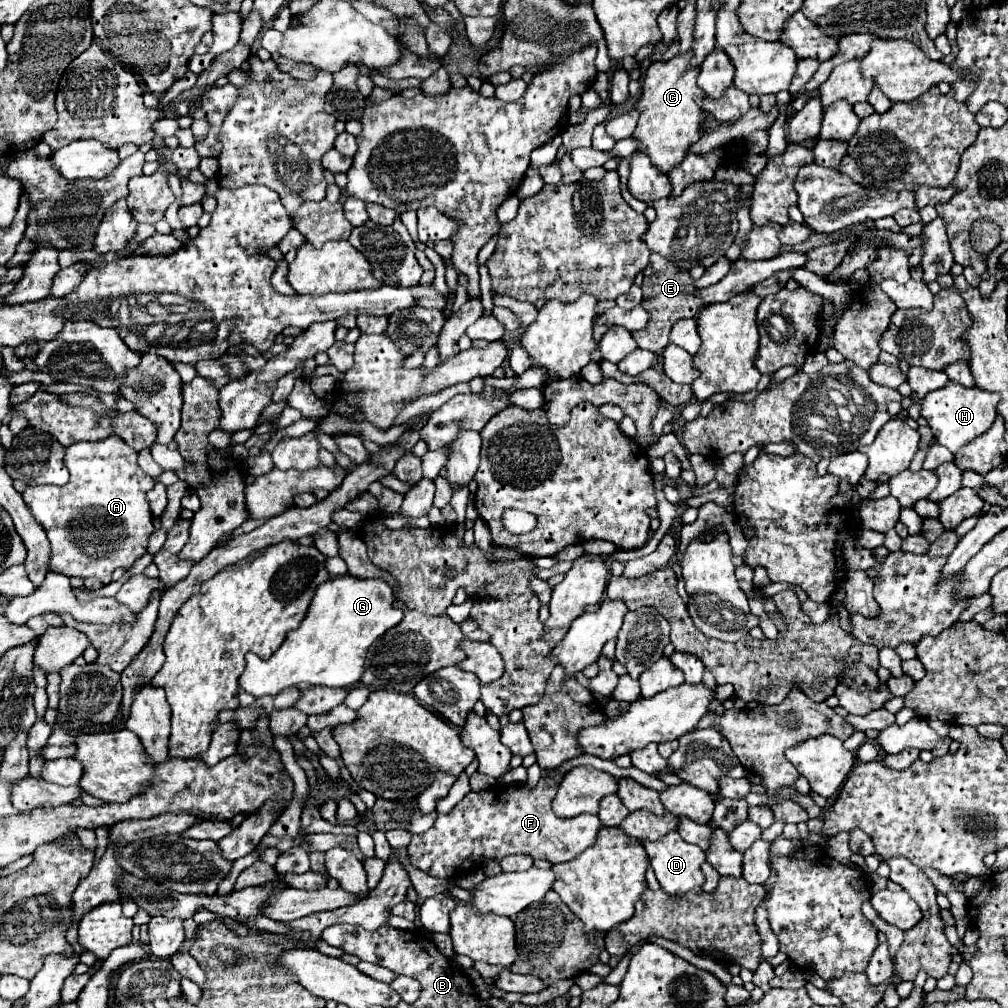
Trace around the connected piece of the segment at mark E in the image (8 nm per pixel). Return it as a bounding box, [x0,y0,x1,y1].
[632,252,704,354]

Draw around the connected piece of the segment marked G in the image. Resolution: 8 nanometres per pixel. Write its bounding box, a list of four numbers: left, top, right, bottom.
[238,576,404,698]

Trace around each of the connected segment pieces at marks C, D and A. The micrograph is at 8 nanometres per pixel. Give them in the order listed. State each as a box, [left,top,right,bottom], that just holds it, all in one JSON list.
[[632,48,708,174],[642,830,706,896],[22,436,154,584]]

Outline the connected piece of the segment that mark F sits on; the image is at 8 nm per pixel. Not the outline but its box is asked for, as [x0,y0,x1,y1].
[408,778,602,878]

